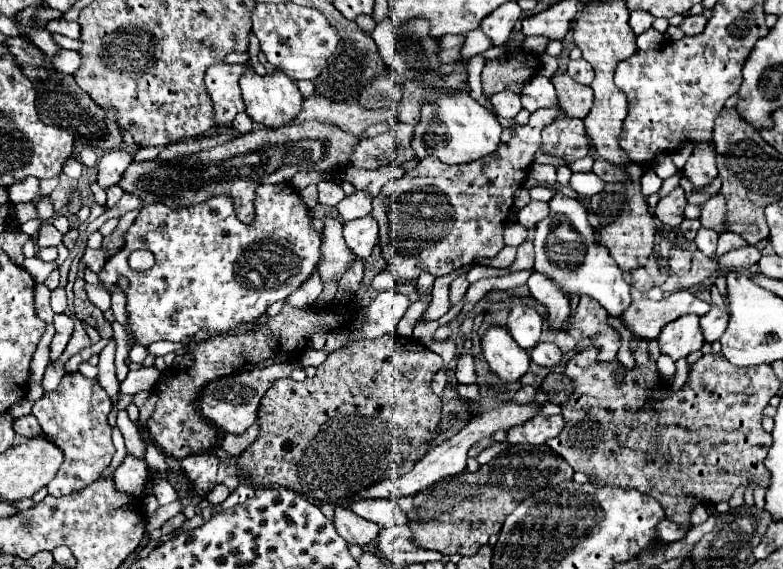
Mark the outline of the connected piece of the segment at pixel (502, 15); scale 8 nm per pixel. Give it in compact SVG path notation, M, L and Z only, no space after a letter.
M506 2L502 4L502 8L496 8L490 16L486 16L486 20L482 20L480 30L494 42L494 46L500 46L508 40L520 14L522 8L518 6L518 2Z

